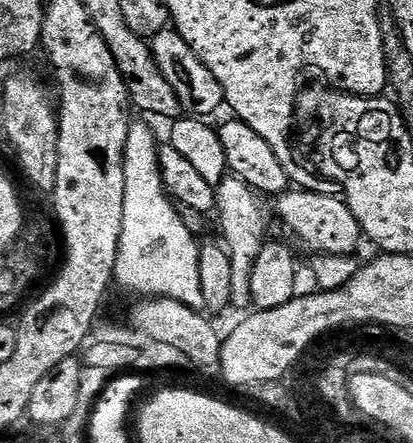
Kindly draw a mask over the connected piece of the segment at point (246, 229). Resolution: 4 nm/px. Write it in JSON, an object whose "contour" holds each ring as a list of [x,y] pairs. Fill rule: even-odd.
{"contour":[[[235,177],[225,178],[216,189],[215,214],[220,215],[220,231],[224,234],[223,246],[228,249],[232,279],[232,306],[247,308],[252,302],[250,293],[250,273],[254,269],[254,261],[263,249],[264,236],[264,207],[260,204],[261,196],[251,187]]]}

